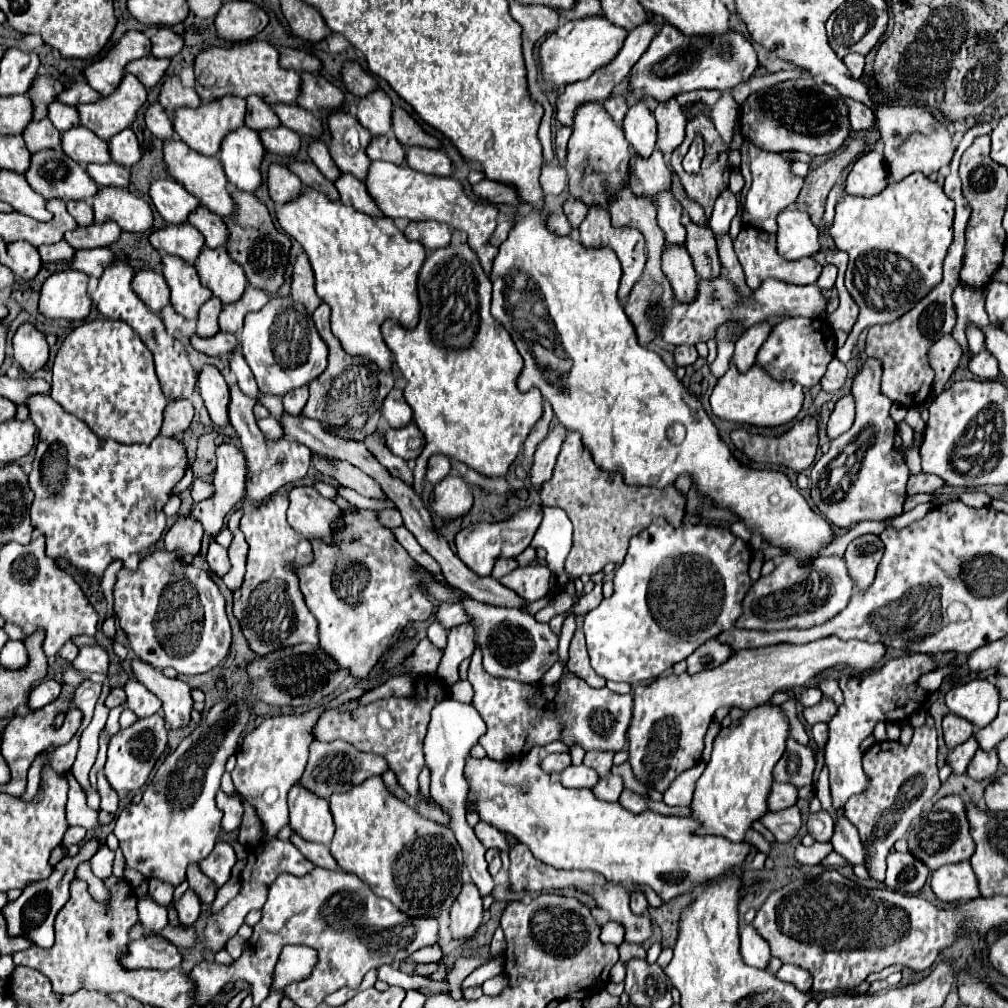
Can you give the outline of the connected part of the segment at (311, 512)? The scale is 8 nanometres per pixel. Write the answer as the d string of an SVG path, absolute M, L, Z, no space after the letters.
M296 486L290 492L288 524L306 540L334 544L334 534L346 530L342 510L334 500L318 494L312 486Z

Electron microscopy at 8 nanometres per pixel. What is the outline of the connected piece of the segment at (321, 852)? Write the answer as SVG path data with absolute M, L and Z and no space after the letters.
M292 834L290 840L292 840L292 844L294 844L312 864L316 864L316 866L320 866L320 868L326 868L326 870L338 870L336 860L334 860L332 854L328 852L328 848L324 848L322 844L306 842L306 840L302 840L302 838L296 836L296 834Z

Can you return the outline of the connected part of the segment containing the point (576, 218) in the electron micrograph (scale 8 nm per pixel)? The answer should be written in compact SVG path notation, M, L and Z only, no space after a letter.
M570 198L570 200L566 200L566 202L564 202L564 214L566 214L566 218L568 218L568 222L570 222L572 230L576 230L576 228L580 226L580 222L586 218L588 208L586 208L580 200Z

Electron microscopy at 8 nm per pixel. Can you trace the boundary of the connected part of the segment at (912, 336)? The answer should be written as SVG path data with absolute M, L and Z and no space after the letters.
M982 122L982 124L976 124L972 126L964 138L960 140L954 156L952 156L952 162L950 162L950 174L944 178L944 192L954 200L956 204L956 216L954 216L954 242L948 250L948 256L944 260L944 278L938 286L934 286L934 290L930 292L930 296L922 298L910 312L906 312L906 316L890 322L890 324L882 324L882 326L874 326L868 330L868 336L866 336L866 354L870 358L876 358L882 362L882 394L888 396L894 404L900 404L900 406L906 406L906 408L912 408L912 406L918 406L922 404L928 394L930 394L930 388L932 388L932 378L934 378L934 372L928 364L928 348L934 340L938 340L946 330L948 334L952 332L954 324L956 324L956 312L954 312L954 306L952 306L952 290L960 284L960 270L962 270L962 264L964 264L964 238L966 238L966 224L968 224L968 218L970 218L970 206L966 202L966 198L962 196L962 190L960 190L960 178L958 178L958 164L960 164L960 156L964 154L964 150L974 142L976 136L980 134L990 134L992 126Z

